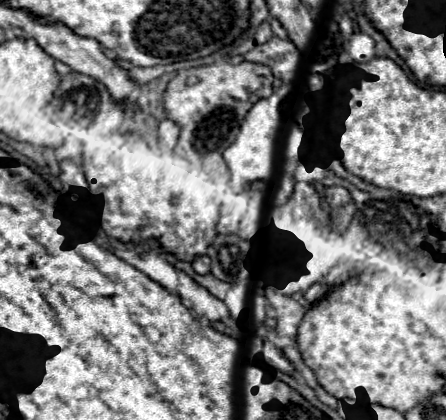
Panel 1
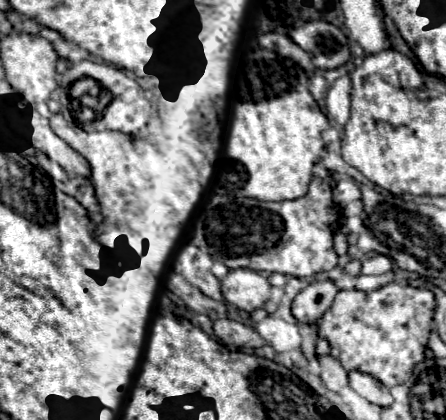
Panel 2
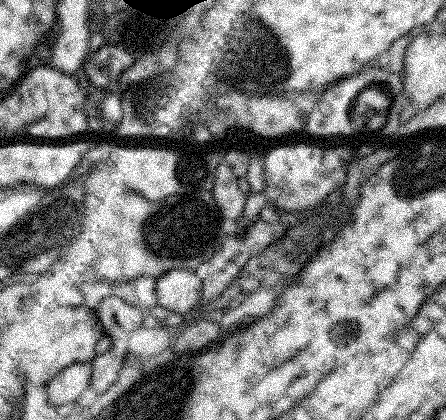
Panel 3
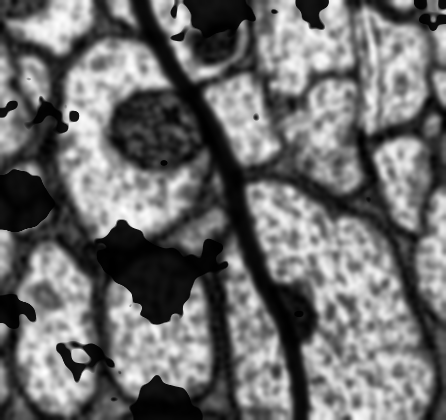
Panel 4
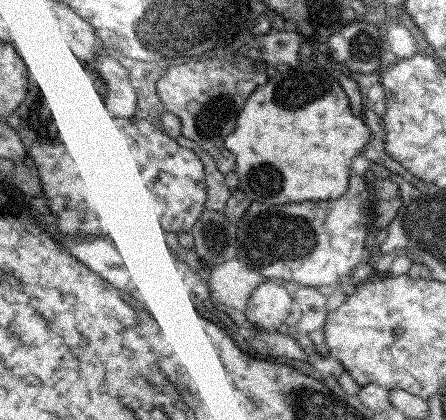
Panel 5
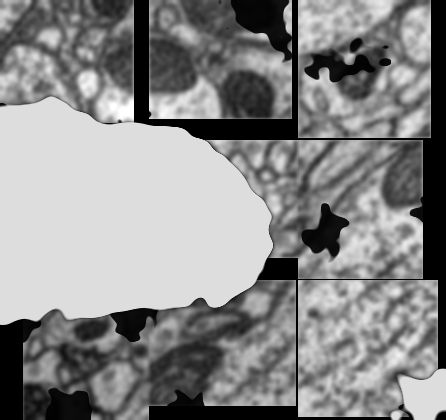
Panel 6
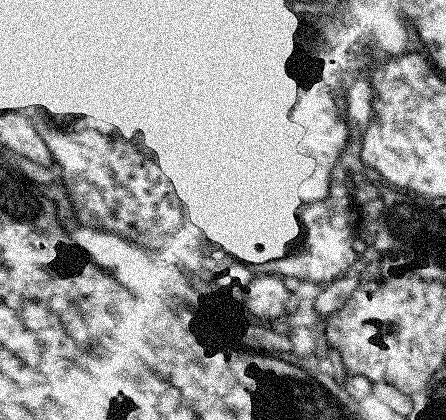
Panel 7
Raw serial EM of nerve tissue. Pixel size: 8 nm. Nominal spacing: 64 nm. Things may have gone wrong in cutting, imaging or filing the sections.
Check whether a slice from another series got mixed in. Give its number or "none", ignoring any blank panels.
4

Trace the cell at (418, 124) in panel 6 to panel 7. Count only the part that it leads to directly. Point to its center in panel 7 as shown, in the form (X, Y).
(39, 174)

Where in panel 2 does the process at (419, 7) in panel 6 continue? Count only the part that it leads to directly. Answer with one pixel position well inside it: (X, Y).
(30, 61)

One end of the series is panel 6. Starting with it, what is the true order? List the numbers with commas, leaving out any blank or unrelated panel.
6, 3, 2, 7, 5, 1

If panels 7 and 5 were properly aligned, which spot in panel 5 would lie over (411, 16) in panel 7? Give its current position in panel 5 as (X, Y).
(420, 20)

